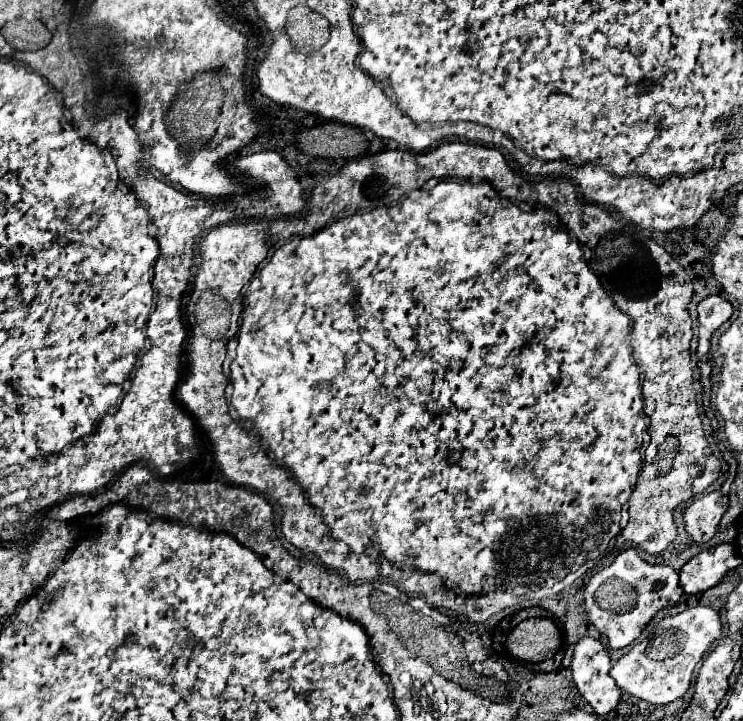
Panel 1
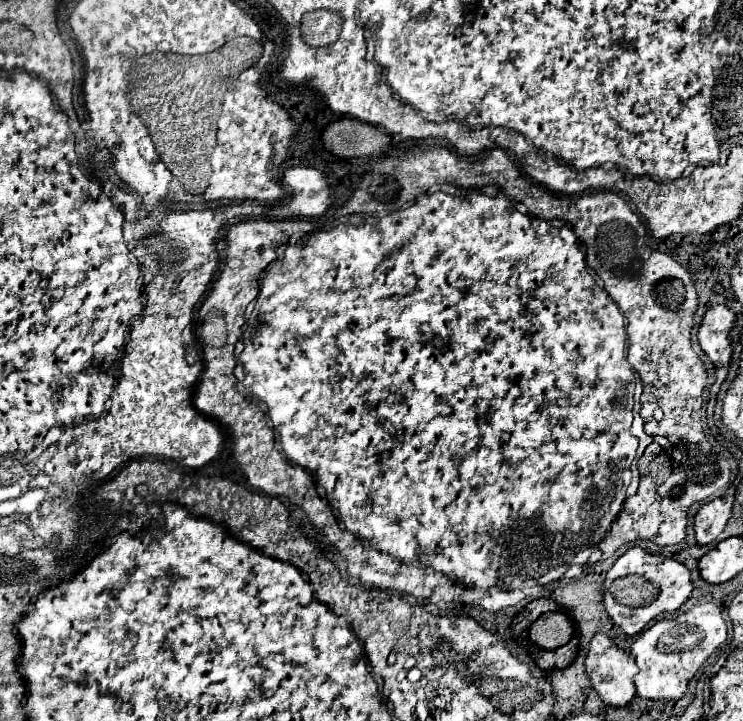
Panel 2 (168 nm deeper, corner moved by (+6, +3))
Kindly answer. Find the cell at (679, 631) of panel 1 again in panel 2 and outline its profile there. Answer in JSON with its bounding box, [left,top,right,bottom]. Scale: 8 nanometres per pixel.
[631,601,727,699]

